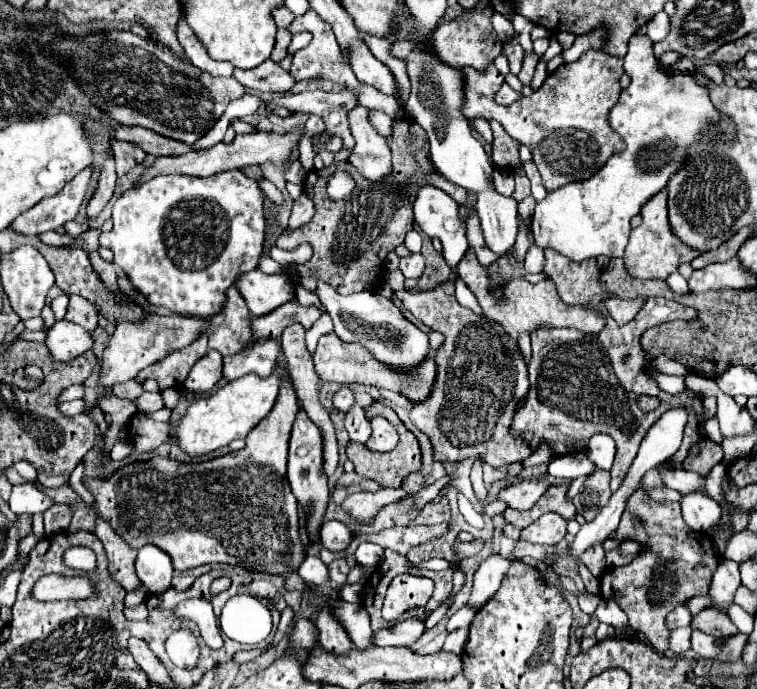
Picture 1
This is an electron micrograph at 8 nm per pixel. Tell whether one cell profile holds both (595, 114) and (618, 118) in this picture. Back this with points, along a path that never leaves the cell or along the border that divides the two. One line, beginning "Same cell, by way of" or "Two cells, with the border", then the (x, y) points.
Two cells, with the border (611, 157), (625, 147), (624, 140), (610, 127), (607, 120), (610, 109), (619, 101), (623, 90)

